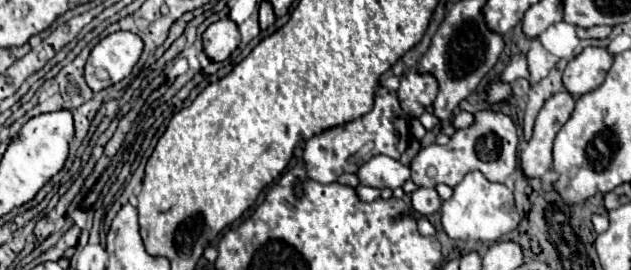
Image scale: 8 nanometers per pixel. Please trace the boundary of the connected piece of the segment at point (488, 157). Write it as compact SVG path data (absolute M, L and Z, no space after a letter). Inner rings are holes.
M481 111L481 113L475 113L475 125L467 129L459 129L459 135L453 135L447 145L433 143L433 145L423 147L411 161L411 179L421 187L435 187L437 183L447 183L449 187L455 187L467 173L481 171L489 181L503 183L515 171L515 167L517 167L517 131L515 131L513 121L505 113L499 113L499 111ZM427 167L437 169L435 177L427 175Z

